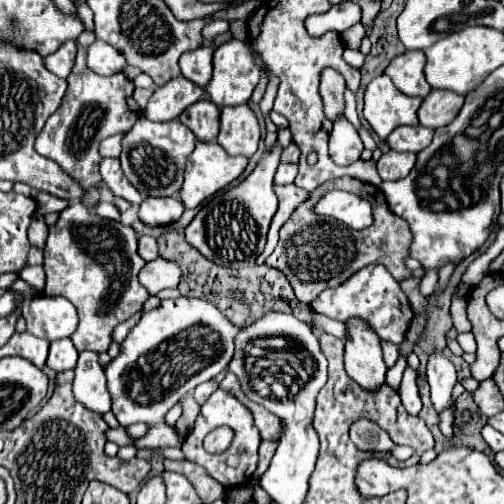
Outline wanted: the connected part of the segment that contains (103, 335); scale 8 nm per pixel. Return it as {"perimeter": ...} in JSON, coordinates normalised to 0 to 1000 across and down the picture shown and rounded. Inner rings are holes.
{"perimeter":[[[159,401],[119,421],[87,492],[87,583],[127,587],[151,607],[159,643],[143,663],[143,679],[155,698],[214,698],[226,651],[282,615],[298,587],[274,560],[274,540],[286,524],[270,500],[270,460],[262,452],[198,433]],[[214,579],[218,591],[210,591]]]}

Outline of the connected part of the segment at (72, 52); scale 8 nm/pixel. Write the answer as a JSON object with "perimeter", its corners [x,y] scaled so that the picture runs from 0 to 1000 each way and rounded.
{"perimeter":[[[135,79],[119,91],[111,103],[91,111],[87,115],[87,127],[91,135],[119,151],[119,155],[131,155],[147,131],[147,115],[151,115],[153,95],[147,79]]]}

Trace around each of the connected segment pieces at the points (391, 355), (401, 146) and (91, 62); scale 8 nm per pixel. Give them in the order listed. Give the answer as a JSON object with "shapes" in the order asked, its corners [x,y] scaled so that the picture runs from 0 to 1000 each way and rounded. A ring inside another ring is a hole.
{"shapes":[[[[758,675],[758,698],[766,726],[778,730],[778,726],[786,722],[786,714],[790,714],[790,687],[778,683],[778,679],[762,679],[762,675]]],[[[794,250],[794,254],[778,258],[778,266],[770,270],[766,282],[786,302],[821,302],[821,306],[829,306],[833,298],[841,298],[857,282],[857,270],[861,270],[857,254]]],[[[190,79],[179,95],[175,95],[175,119],[171,119],[175,135],[190,147],[202,151],[218,151],[230,143],[242,143],[254,127],[250,115],[226,99],[218,87],[210,87],[206,79]]]]}

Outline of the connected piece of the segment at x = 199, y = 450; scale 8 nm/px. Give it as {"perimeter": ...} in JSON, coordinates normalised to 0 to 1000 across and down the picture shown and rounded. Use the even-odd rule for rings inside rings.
{"perimeter":[[[433,770],[401,802],[397,825],[389,829],[381,857],[369,865],[369,873],[361,881],[361,897],[365,897],[369,913],[377,913],[385,921],[397,921],[413,937],[413,944],[433,952],[444,968],[460,968],[460,964],[480,964],[484,956],[492,956],[500,948],[500,940],[508,933],[508,921],[512,921],[512,885],[516,885],[516,861],[512,861],[512,853],[500,837],[496,813],[480,798],[472,798],[456,778]],[[440,841],[452,841],[464,853],[464,873],[452,885],[452,893],[444,893],[440,901],[413,901],[401,885],[401,873],[413,857],[421,857],[425,849],[433,849]]]}

